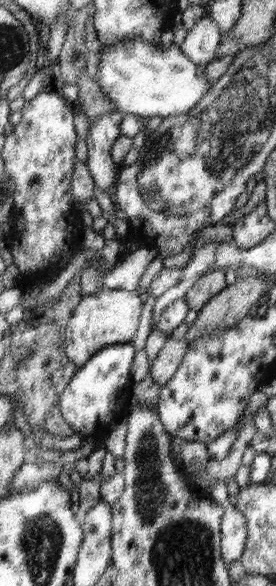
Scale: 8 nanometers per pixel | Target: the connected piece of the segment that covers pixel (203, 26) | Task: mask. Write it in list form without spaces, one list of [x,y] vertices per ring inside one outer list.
[[[204,16],[188,30],[179,47],[197,65],[207,65],[217,56],[223,33],[215,21]]]

